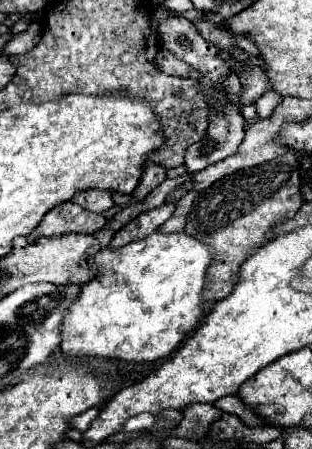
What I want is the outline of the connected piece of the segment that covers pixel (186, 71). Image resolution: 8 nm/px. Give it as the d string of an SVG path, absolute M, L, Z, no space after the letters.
M161 48L157 54L157 63L167 75L199 80L199 72L193 70L187 63L179 60L171 51Z

